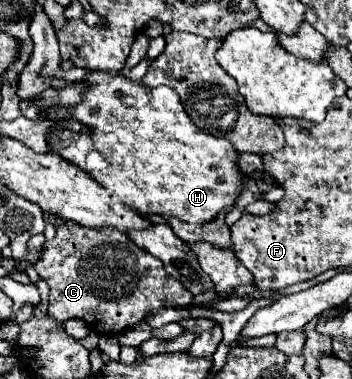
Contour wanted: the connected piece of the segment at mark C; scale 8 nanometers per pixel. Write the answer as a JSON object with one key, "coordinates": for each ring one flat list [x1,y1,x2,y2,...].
{"coordinates":[[66,221,58,227,56,237,52,241,46,241,42,249,42,259,34,265,38,275,46,279,50,285,50,305,48,313,58,319,60,323,78,317,88,323,88,327,100,335,116,335,124,331,126,327,132,327,136,323,142,323,144,317,158,307,164,305,166,297,177,297,173,302,174,307,187,307,193,301,193,295,182,287,180,281,166,275,162,261,154,259,148,251,142,251,126,233,104,227,104,229,86,229,78,223]]}

